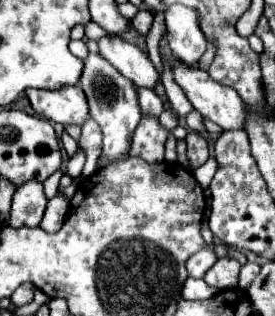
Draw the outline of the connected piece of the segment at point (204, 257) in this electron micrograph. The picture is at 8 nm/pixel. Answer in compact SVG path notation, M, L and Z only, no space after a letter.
M210 243L210 245L206 245L204 249L200 249L198 253L194 253L194 255L188 259L186 267L188 267L188 273L190 273L192 277L202 277L216 261L218 261L218 257L216 257L216 253L214 253L214 245Z

